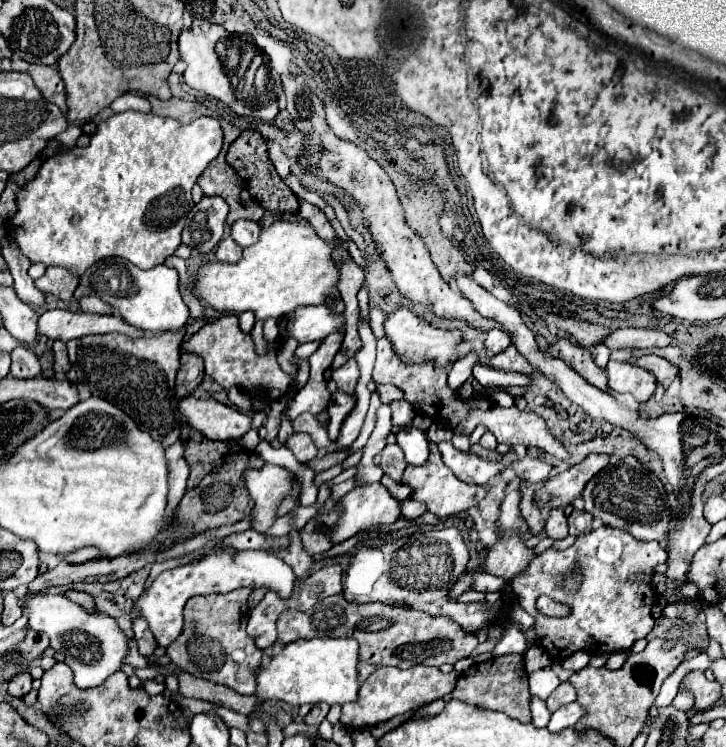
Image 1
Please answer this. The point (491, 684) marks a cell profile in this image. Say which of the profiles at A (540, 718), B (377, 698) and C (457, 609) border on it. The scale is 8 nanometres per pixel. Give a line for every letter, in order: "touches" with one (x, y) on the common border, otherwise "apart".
A: touches (530, 710)
B: touches (455, 683)
C: apart

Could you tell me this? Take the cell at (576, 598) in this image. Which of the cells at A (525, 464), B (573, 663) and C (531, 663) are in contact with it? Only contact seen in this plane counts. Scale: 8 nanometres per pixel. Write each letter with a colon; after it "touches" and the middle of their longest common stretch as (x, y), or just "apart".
A: apart
B: touches (575, 652)
C: touches (545, 650)

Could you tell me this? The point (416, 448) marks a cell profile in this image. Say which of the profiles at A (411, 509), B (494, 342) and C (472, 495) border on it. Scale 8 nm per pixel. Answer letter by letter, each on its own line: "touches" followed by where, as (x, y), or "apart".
A: apart
B: apart
C: touches (427, 458)

